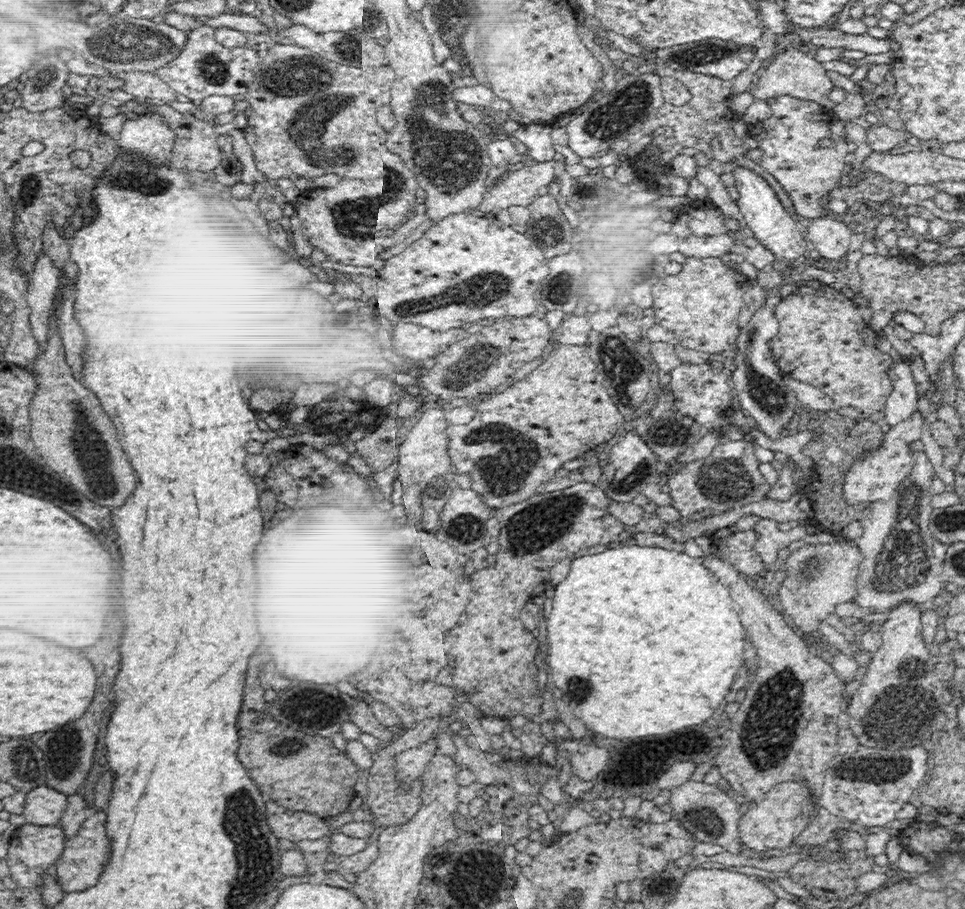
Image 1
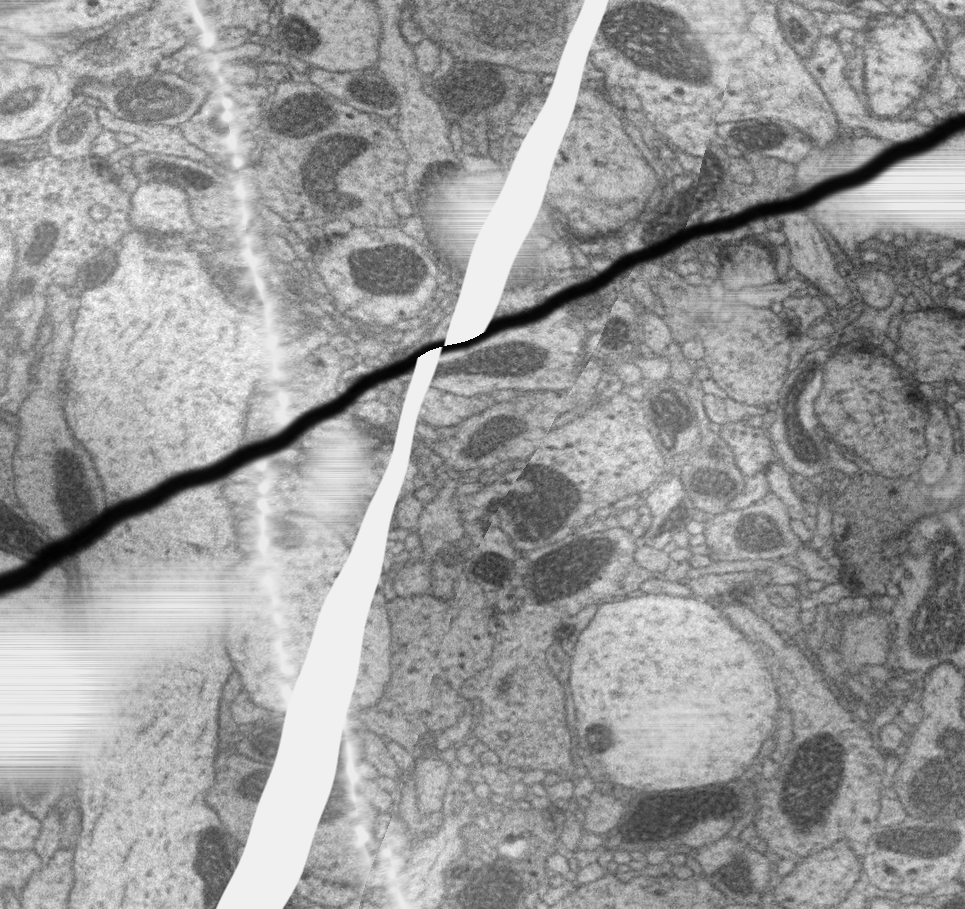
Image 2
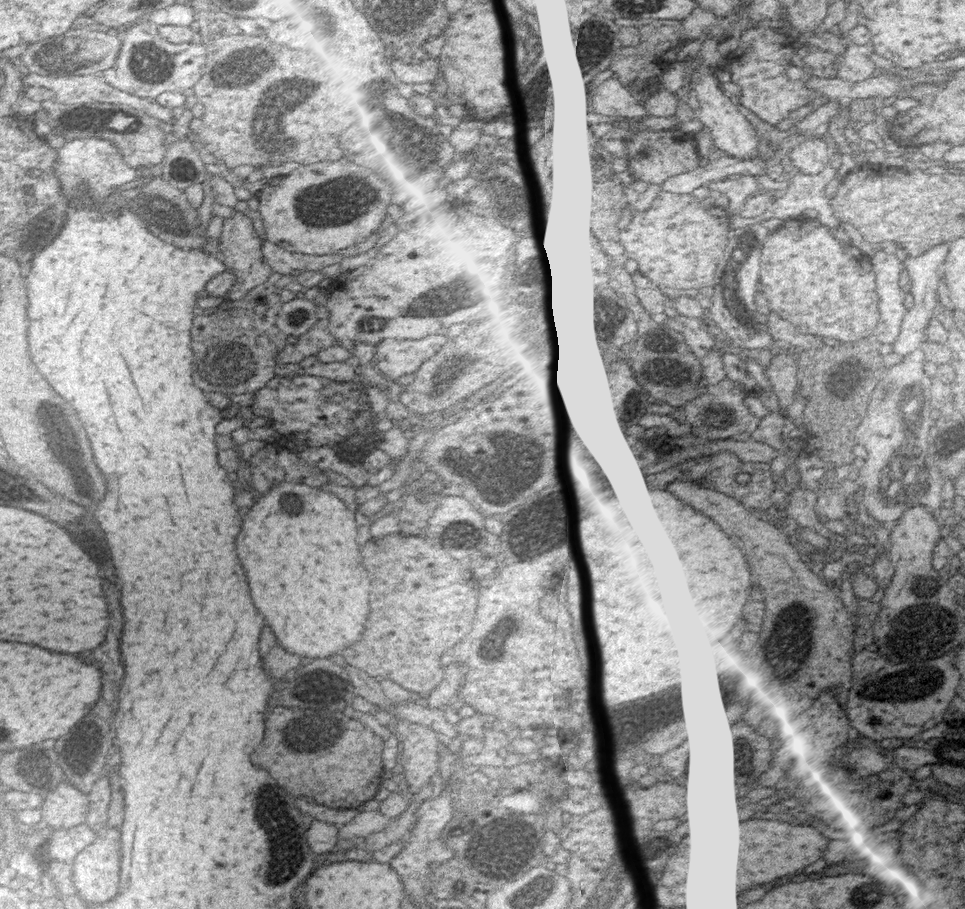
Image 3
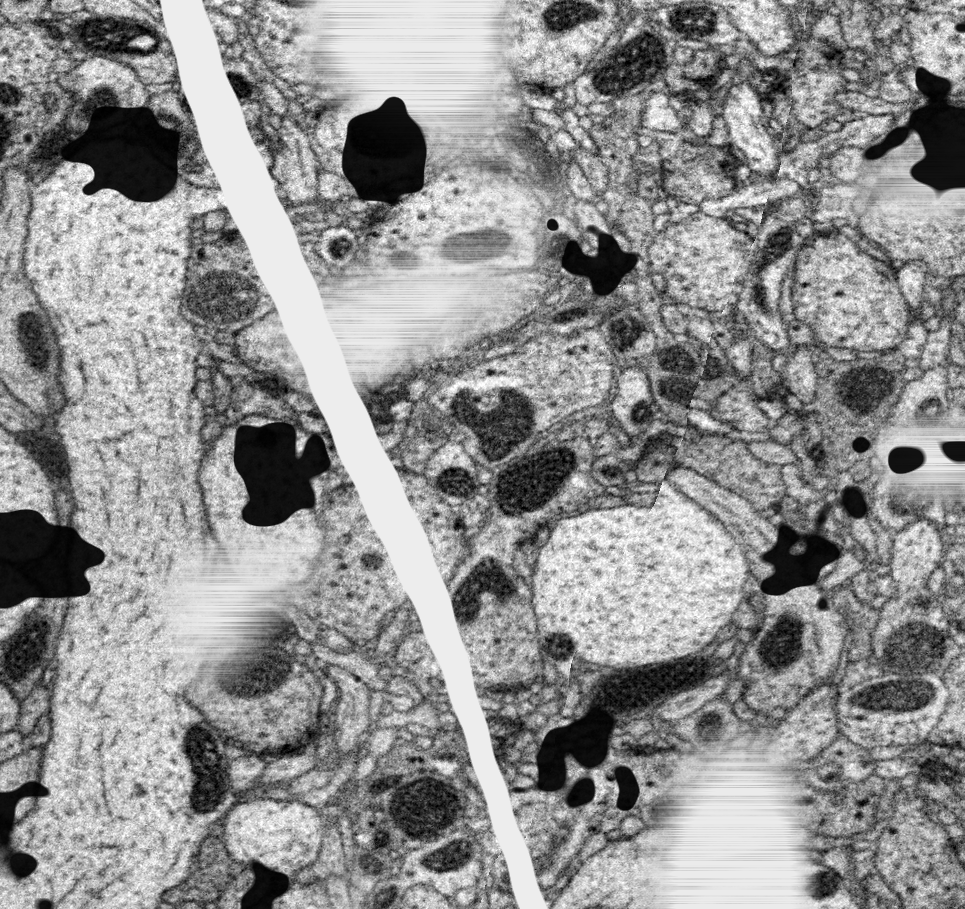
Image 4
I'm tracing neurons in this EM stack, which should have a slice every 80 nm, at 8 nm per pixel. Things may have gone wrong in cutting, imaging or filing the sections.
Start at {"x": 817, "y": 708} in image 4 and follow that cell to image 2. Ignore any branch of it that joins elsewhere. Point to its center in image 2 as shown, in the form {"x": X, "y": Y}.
{"x": 823, "y": 881}

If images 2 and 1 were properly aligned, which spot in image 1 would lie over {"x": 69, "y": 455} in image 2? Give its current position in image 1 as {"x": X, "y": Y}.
{"x": 81, "y": 396}

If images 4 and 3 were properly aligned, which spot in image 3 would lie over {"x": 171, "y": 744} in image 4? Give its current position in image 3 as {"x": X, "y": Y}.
{"x": 246, "y": 811}

